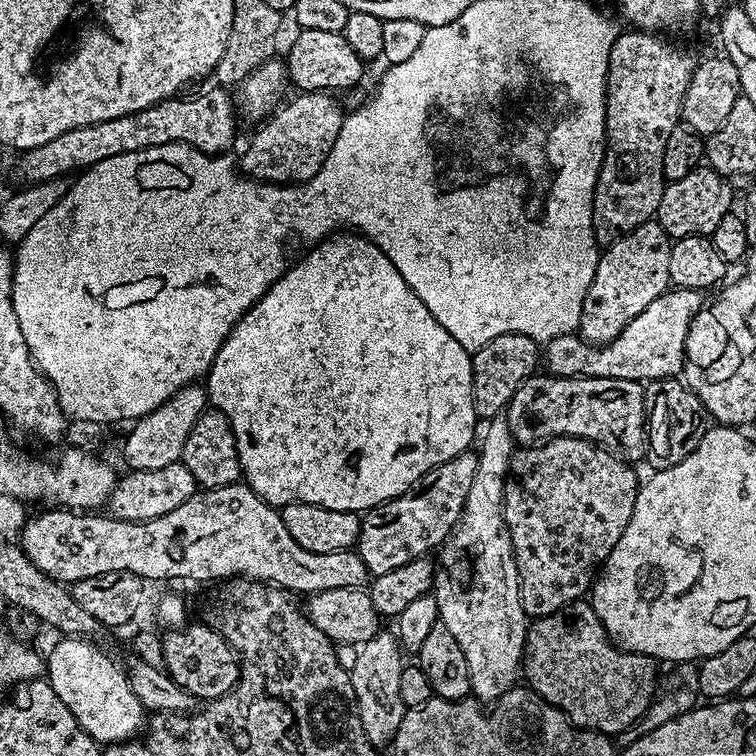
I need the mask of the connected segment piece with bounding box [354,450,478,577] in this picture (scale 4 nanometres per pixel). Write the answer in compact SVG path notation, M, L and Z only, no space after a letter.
M475 451L458 454L422 474L401 496L363 513L360 537L356 540L354 551L362 558L373 577L386 574L390 570L398 570L398 566L406 566L412 560L427 557L431 548L432 551L439 549L452 535L452 530L460 519L477 467Z

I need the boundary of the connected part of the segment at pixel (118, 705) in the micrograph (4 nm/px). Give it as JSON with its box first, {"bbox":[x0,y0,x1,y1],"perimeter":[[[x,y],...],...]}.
{"bbox":[46,638,146,746],"perimeter":[[[60,638],[53,646],[52,653],[46,656],[46,679],[54,694],[66,702],[70,714],[74,714],[82,730],[90,734],[97,744],[107,746],[133,739],[145,727],[146,709],[138,702],[138,698],[134,698],[134,690],[130,690],[123,667],[117,661],[115,664],[102,649],[96,647],[100,646],[83,638]]]}

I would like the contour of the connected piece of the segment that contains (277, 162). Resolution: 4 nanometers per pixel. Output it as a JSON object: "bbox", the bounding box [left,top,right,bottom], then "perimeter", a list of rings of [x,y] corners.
{"bbox":[238,91,345,184],"perimeter":[[[301,91],[296,95],[300,96],[277,107],[257,127],[261,128],[238,156],[238,168],[243,175],[270,184],[302,184],[322,170],[330,150],[334,150],[338,130],[342,130],[345,109],[340,109],[335,95],[327,92]]]}

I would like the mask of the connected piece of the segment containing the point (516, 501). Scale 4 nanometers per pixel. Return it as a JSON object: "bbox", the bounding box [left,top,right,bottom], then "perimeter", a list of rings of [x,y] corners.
{"bbox":[504,436,638,618],"perimeter":[[[556,436],[552,440],[545,440],[539,444],[524,446],[513,455],[511,467],[508,469],[508,477],[504,481],[504,521],[508,527],[508,533],[512,539],[512,553],[518,566],[518,578],[520,579],[520,601],[525,617],[539,618],[554,614],[559,608],[565,608],[581,599],[591,589],[593,579],[604,559],[614,550],[618,538],[622,538],[622,530],[626,530],[626,522],[634,514],[634,502],[638,491],[638,479],[631,463],[625,462],[615,452],[600,447],[599,444],[591,444],[589,440],[583,440],[577,436]]]}

